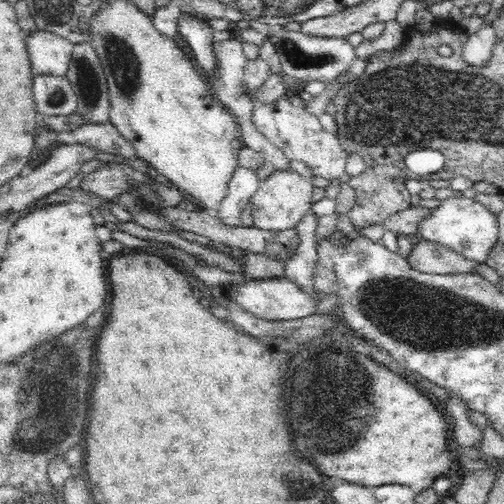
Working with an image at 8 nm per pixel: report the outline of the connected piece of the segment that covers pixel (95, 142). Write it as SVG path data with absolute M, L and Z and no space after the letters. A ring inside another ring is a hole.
M110 122L83 123L73 131L57 134L57 145L82 144L94 148L97 152L122 156L131 161L134 146L120 134L120 131Z

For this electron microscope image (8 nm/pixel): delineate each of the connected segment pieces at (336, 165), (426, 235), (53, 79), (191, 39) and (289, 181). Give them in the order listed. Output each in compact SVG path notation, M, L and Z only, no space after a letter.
M286 97L279 98L272 104L262 104L255 99L253 103L252 121L256 129L264 133L272 145L280 148L280 151L289 160L298 160L306 164L314 176L325 178L328 181L338 179L346 172L349 154L344 150L338 136L326 131L314 114L305 108L293 106Z
M452 196L431 210L431 214L418 227L418 232L428 242L451 248L468 260L484 263L498 242L499 225L497 216L475 198Z
M66 76L33 77L33 97L37 112L47 117L72 114L78 108L78 95Z
M182 14L182 18L178 20L178 33L182 35L182 38L185 38L194 51L194 57L210 78L208 82L212 82L217 64L212 50L214 30L207 22L208 20L200 20L189 16L189 14Z
M291 169L288 172L274 172L268 178L259 182L259 188L251 196L254 225L269 231L281 231L295 226L304 218L306 212L312 209L312 186L298 172Z

